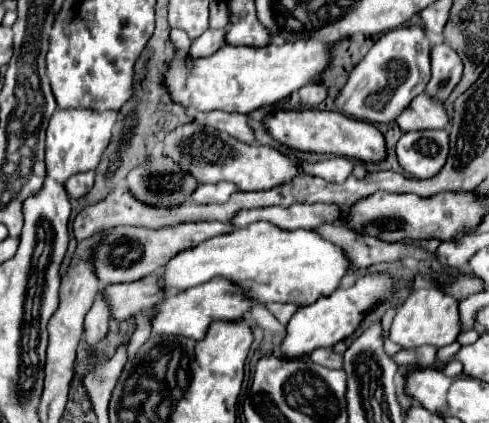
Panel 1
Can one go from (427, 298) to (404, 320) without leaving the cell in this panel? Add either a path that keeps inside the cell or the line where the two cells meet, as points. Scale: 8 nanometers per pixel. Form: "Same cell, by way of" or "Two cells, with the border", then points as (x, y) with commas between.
Same cell, by way of (412, 307)

